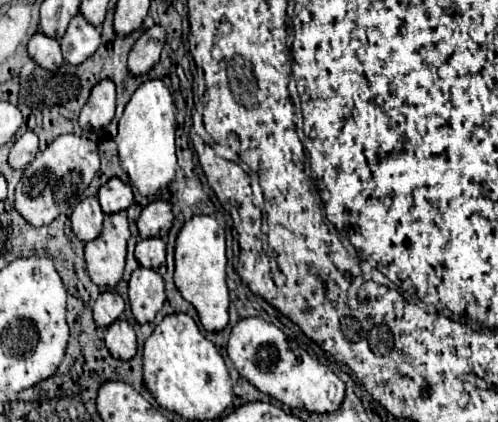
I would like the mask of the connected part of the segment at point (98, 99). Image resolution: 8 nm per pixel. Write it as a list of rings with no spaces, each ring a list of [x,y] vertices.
[[[102,80],[92,88],[88,104],[82,108],[78,124],[82,130],[102,130],[114,118],[116,88],[112,82]]]

